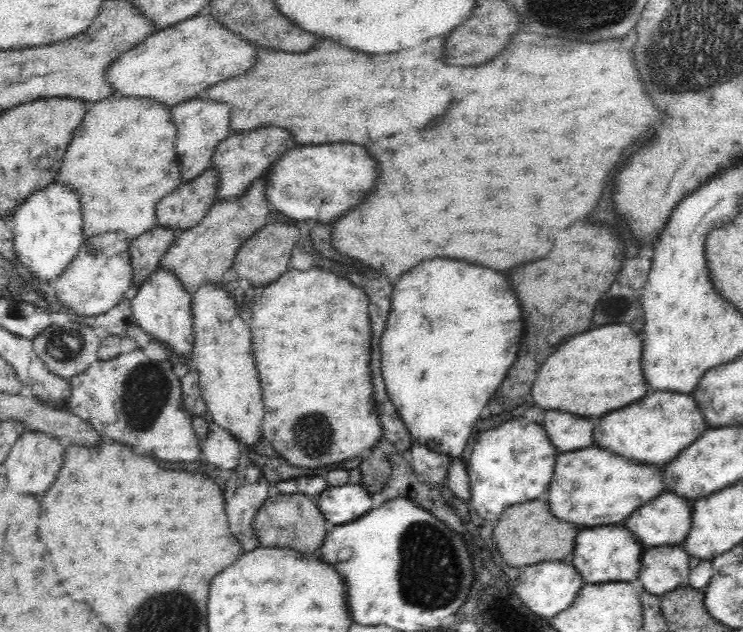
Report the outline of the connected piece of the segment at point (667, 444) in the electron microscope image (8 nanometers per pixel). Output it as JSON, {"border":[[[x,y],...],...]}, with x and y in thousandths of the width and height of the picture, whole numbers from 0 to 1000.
{"border":[[[879,620],[867,627],[859,639],[840,646],[840,652],[829,649],[816,655],[808,665],[802,703],[859,734],[896,734],[906,731],[921,709],[926,709],[954,677],[942,641],[930,622]]]}

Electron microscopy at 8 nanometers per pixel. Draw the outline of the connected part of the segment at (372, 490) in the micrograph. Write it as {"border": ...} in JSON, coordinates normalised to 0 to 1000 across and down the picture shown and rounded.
{"border":[[[505,703],[490,722],[489,731],[490,734],[482,737],[486,748],[486,769],[499,785],[511,780],[526,753],[524,722],[514,715],[510,703]]]}

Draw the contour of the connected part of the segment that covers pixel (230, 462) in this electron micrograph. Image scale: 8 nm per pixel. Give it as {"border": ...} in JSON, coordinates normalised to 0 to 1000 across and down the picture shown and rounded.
{"border":[[[283,652],[273,655],[281,677],[279,691],[268,701],[272,718],[280,733],[296,744],[315,744],[322,737],[320,728],[326,722],[320,698],[288,666]]]}

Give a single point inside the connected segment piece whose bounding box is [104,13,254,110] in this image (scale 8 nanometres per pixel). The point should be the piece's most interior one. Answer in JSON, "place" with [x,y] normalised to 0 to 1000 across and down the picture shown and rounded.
{"place":[233,103]}

